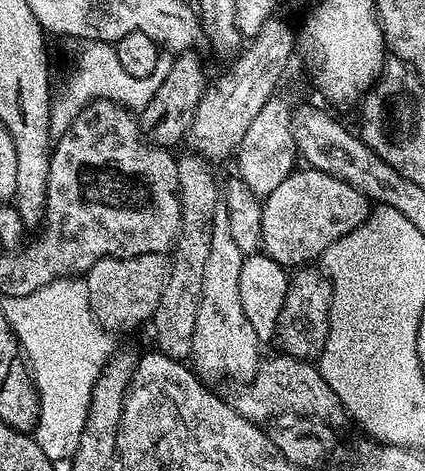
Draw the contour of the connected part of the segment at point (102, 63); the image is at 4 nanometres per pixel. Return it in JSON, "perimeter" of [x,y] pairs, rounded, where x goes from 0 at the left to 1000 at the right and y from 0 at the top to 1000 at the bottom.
{"perimeter":[[[207,87],[186,115],[186,142],[167,157],[158,174],[158,193],[136,204],[120,227],[120,280],[136,289],[158,278],[167,253],[205,223],[207,217],[240,212],[278,219],[280,225],[311,238],[334,236],[351,221],[351,212],[379,187],[379,170],[388,170],[391,146],[376,144],[358,153],[348,166],[315,166],[285,144],[285,127],[275,127],[268,96],[249,89]]]}

